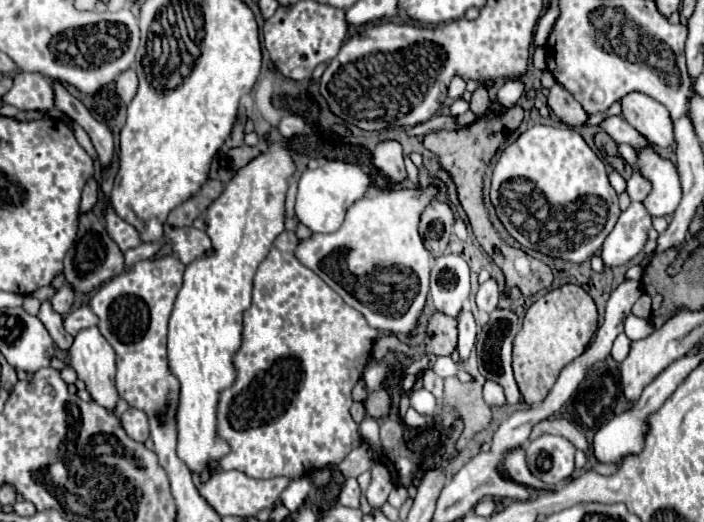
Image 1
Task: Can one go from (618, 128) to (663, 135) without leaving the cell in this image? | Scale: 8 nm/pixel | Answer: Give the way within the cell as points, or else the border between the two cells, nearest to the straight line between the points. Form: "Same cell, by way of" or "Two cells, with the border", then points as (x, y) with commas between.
Two cells, with the border (622, 115), (648, 141)

